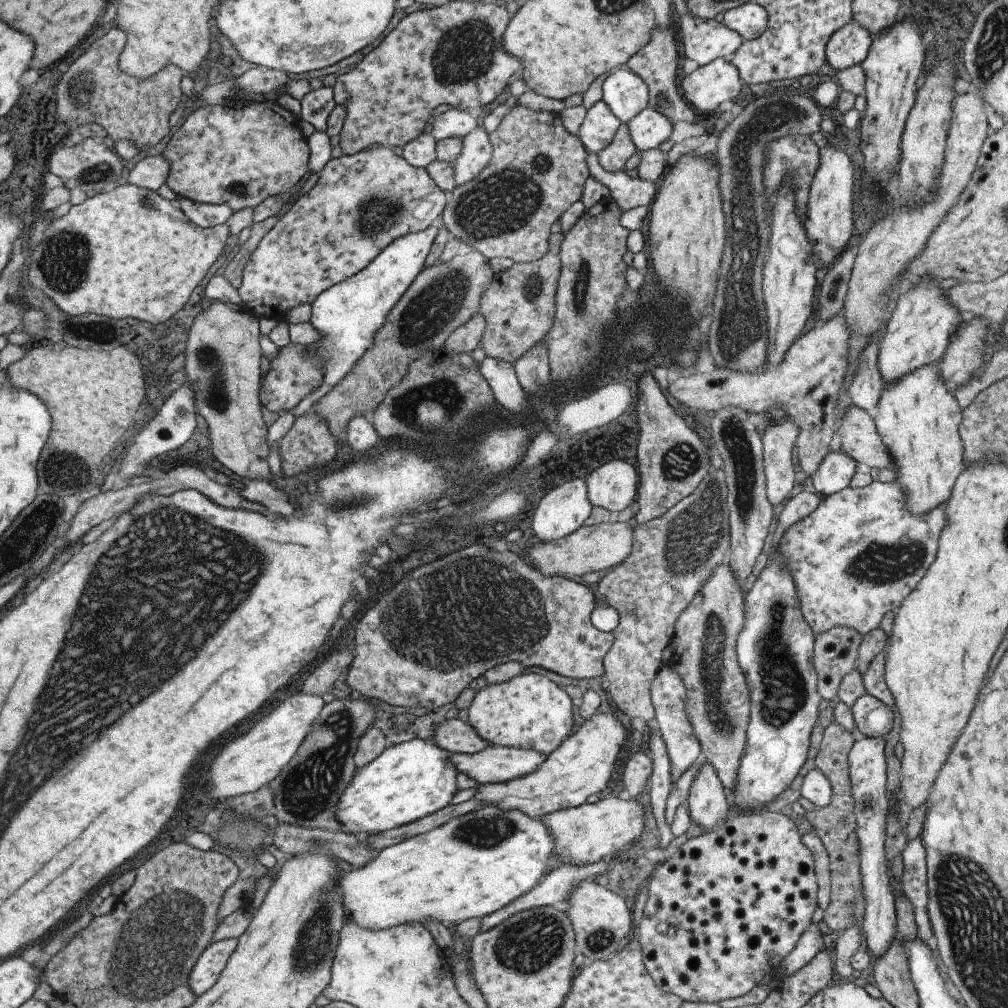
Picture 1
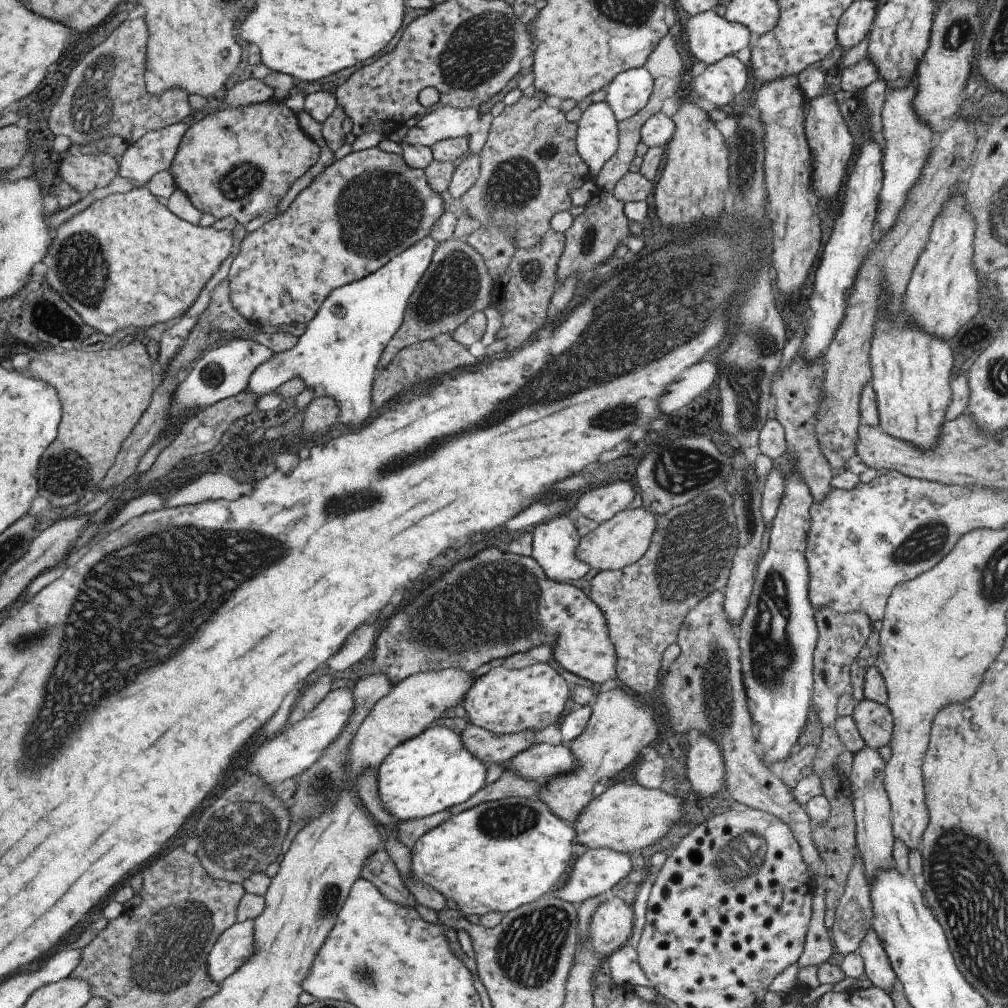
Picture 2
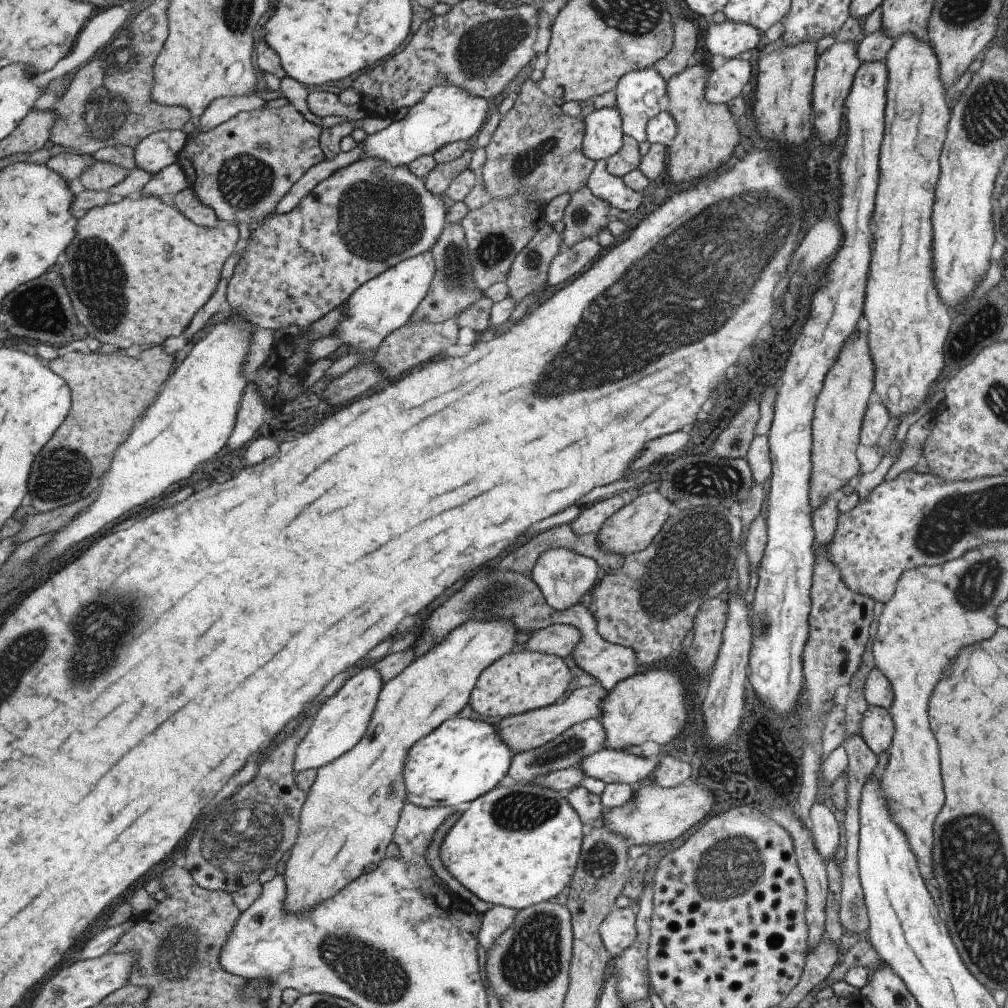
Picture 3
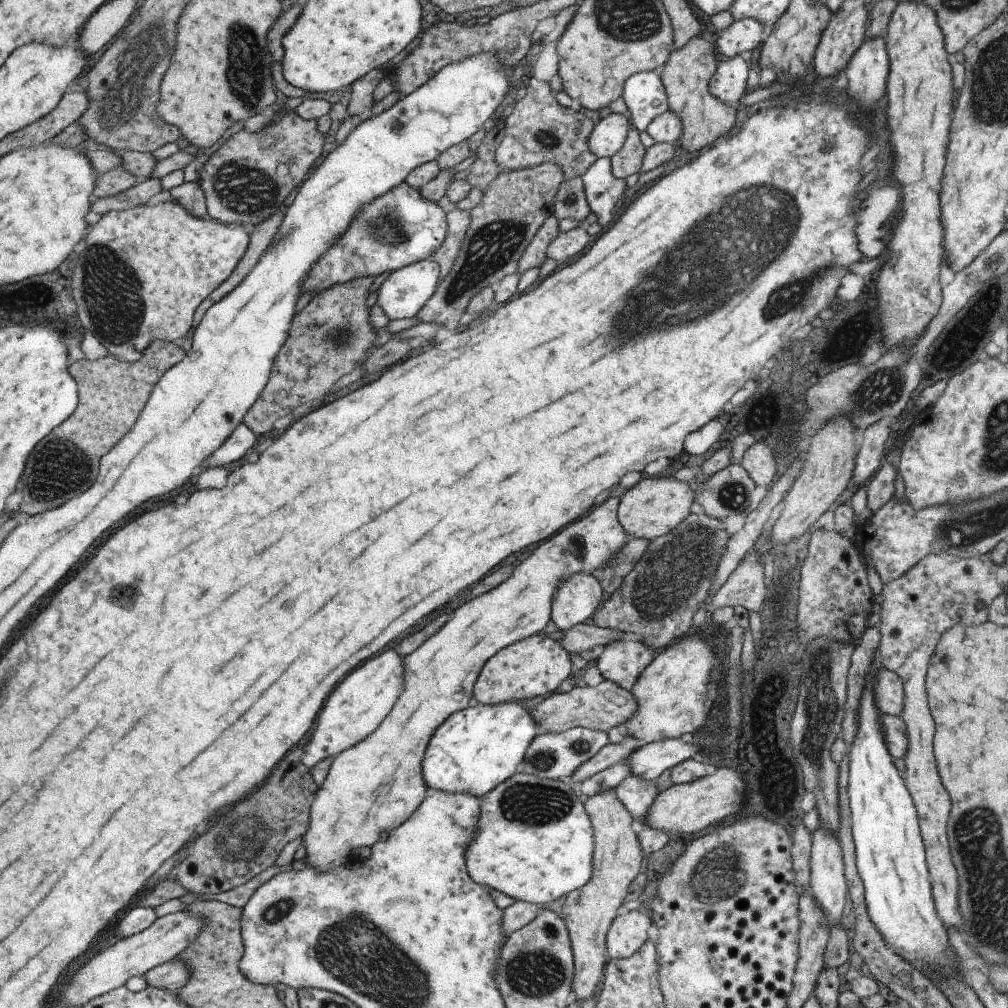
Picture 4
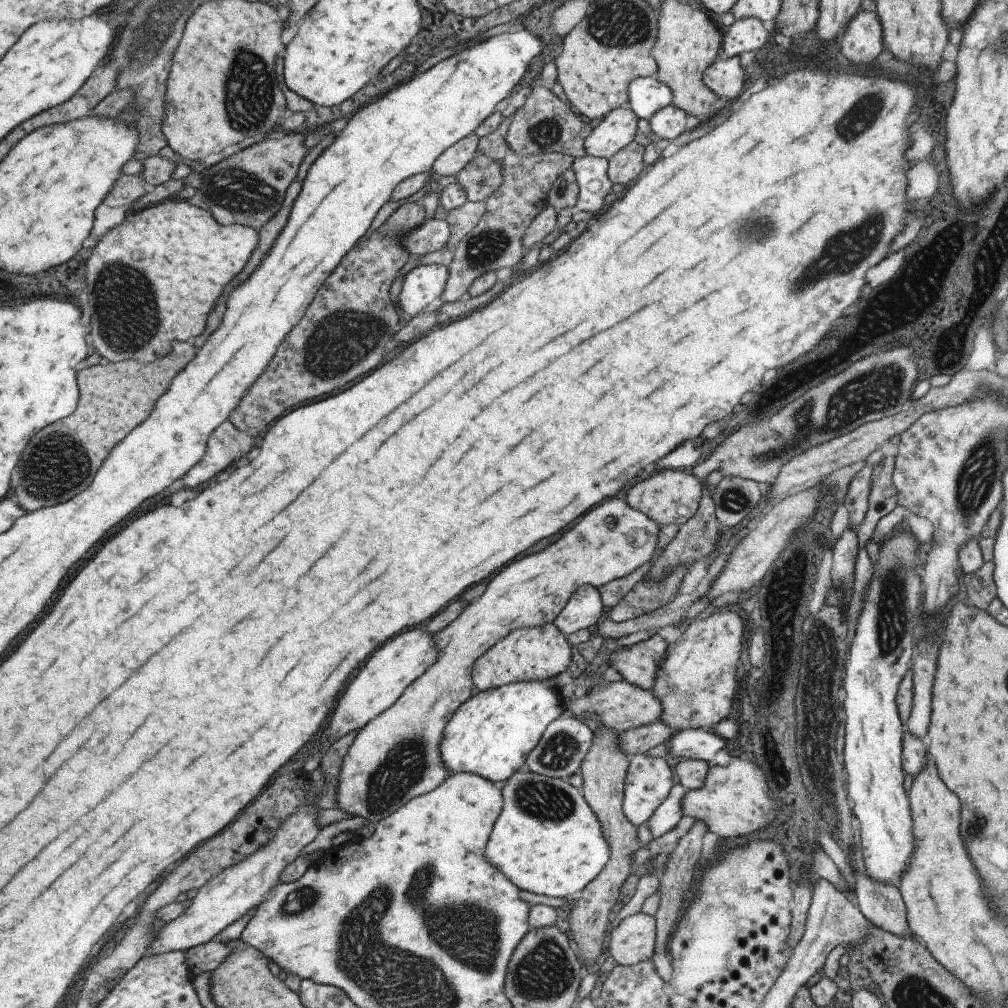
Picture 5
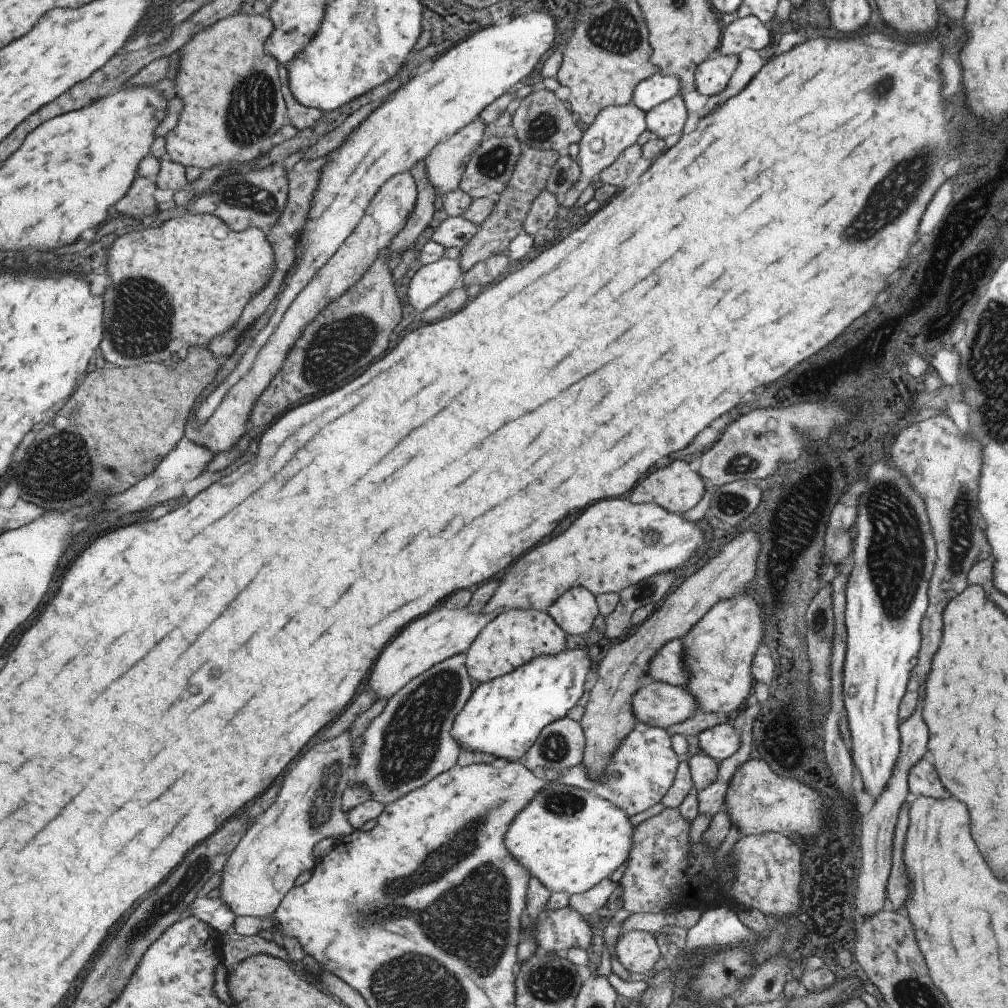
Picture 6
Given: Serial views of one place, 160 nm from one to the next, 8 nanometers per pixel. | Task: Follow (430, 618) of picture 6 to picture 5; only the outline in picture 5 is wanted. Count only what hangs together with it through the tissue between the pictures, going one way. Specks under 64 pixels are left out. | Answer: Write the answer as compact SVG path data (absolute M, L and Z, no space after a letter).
M407 630L383 644L357 672L357 678L349 680L341 696L337 698L337 704L333 706L331 718L327 728L323 730L321 738L333 738L333 742L347 732L361 730L370 720L388 709L418 676L421 676L425 669L438 659L438 649L431 642L431 638L423 630Z

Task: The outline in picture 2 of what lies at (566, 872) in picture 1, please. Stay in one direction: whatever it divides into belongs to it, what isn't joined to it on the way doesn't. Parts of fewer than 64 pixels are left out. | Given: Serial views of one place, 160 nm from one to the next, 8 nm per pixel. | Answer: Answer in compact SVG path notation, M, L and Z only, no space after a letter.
M608 848L587 849L573 864L569 877L565 879L563 885L551 890L549 894L574 906L578 906L586 898L608 894L614 884L617 884L623 877L628 876L633 871L628 855Z

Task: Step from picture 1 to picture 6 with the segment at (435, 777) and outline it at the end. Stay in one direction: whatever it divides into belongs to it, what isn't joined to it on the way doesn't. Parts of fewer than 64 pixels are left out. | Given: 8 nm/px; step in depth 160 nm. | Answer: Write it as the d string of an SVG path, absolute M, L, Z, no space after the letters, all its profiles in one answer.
M580 649L534 657L507 674L479 683L455 715L451 734L458 747L492 756L497 763L519 760L535 742L539 731L577 704L590 675L587 654Z

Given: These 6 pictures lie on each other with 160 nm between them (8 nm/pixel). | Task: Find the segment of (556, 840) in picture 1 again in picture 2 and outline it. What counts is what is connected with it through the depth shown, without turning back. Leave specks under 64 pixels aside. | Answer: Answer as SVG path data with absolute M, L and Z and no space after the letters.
M625 778L614 780L600 795L592 798L579 816L570 824L575 833L575 843L586 849L608 848L618 853L630 855L641 848L653 844L682 818L684 796L673 797L659 789L646 789Z

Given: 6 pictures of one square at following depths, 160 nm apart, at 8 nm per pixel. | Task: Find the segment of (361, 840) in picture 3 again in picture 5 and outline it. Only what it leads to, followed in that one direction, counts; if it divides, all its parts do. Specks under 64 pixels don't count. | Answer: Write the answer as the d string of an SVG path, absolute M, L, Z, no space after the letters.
M609 498L593 510L585 512L585 516L581 516L577 524L561 534L561 540L555 540L553 544L531 556L527 554L523 558L517 558L499 574L495 574L489 582L489 588L485 588L485 592L475 602L471 602L451 624L447 624L441 632L433 636L434 646L438 649L438 659L433 661L421 676L409 683L388 709L357 732L353 744L341 759L337 773L336 808L343 811L348 818L361 816L375 823L401 808L402 804L412 798L423 796L437 788L437 785L451 774L444 769L439 756L441 733L450 716L471 697L471 667L474 660L514 629L528 629L552 623L577 588L585 585L600 587L647 563L652 558L652 552L656 551L656 534L660 528L643 513L629 508L621 498Z

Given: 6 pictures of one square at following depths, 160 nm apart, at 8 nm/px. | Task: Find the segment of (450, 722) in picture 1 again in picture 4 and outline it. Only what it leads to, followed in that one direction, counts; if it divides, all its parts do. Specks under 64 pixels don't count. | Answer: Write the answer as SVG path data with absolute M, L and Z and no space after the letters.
M602 681L595 687L584 684L573 687L567 693L547 695L530 711L538 733L560 733L573 727L607 732L613 726L619 728L635 711L636 700L629 691L609 681Z

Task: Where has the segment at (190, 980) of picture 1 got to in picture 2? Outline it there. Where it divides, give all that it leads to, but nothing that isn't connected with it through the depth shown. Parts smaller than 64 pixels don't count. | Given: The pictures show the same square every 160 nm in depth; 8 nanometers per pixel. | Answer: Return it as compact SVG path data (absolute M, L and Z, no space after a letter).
M252 920L233 924L217 938L207 956L207 974L215 984L239 970L254 951Z

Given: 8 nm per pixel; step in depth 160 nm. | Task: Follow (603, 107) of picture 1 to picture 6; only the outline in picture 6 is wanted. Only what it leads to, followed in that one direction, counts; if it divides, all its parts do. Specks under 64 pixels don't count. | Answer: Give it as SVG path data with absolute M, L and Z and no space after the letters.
M631 101L629 104L609 106L603 108L593 122L588 126L587 130L581 134L581 138L578 140L578 151L576 156L576 163L580 168L580 176L577 182L572 184L572 187L560 197L560 203L565 208L572 208L577 202L577 198L585 188L587 184L591 184L594 176L598 176L599 172L605 170L609 164L613 164L613 161L617 156L621 155L621 152L625 148L632 146L637 137L646 130L644 122L645 113L643 113L636 105Z

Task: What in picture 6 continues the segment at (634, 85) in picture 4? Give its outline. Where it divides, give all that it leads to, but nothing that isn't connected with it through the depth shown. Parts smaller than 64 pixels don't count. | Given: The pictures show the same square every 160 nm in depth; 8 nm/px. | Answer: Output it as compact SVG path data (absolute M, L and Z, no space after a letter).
M656 73L635 86L631 102L643 113L647 113L661 102L676 96L680 88L681 80L677 76L662 76Z

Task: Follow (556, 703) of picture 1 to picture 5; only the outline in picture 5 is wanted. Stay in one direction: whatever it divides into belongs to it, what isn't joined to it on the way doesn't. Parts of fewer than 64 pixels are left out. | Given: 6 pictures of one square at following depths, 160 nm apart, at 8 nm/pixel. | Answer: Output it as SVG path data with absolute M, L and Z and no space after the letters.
M553 623L528 629L514 629L474 660L471 667L473 686L483 692L519 681L547 681L569 668L569 648L566 635L557 630Z

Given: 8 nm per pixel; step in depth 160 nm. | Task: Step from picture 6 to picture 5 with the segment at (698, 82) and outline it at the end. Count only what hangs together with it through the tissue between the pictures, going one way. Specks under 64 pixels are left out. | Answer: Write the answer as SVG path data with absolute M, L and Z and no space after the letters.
M738 56L716 58L702 74L703 84L715 95L735 98L741 90L744 72Z

